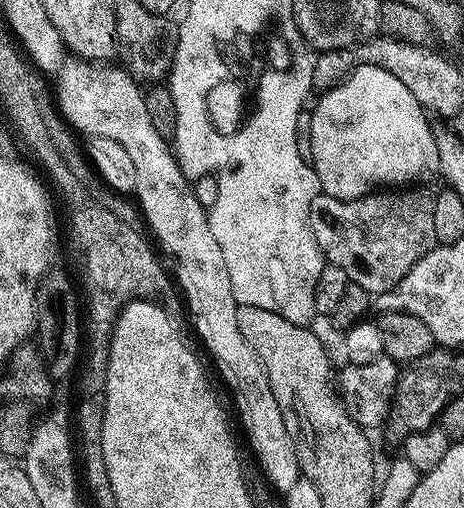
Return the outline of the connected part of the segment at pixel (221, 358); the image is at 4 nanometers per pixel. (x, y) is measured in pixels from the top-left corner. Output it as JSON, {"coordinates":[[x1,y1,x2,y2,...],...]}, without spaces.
{"coordinates":[[81,67,74,77,67,77,61,83,61,103,59,99,59,113,62,118,76,132,85,133,89,137,102,137,103,139,115,139,115,143,123,143,123,148,127,151,127,155,131,155,131,163,135,163,135,183,137,184,135,190,135,201,139,206,140,212,143,214,144,224,147,226,148,232,154,237,157,236,156,244,161,244,160,252,162,254,170,253,173,256,173,261,177,264,177,281,181,284,181,293,185,296,185,305,189,308,189,313,193,316,193,325,197,328,197,333,201,336,201,341,205,344,207,352,213,356,213,361,217,364,217,369,221,372,221,377,225,380,225,385,229,388,229,393,233,396,233,405,237,408,237,417,241,420,241,429,245,432,245,437,248,448,252,450,254,456,257,458,257,464,260,468,261,473,264,474,265,480,269,483,274,490,287,491,295,482,302,480,303,474,299,467,299,459,297,458,297,452,295,451,295,443,291,439,291,435,287,431,287,423,283,423,283,411,279,411,279,403,275,400,275,391,271,391,271,383,267,379,267,371,263,367,261,360,257,358,257,353,251,346,249,341,243,339,243,335,239,331,239,319,237,318,237,300,235,295,231,291,231,275,227,275,227,263,223,260,223,251,219,251,219,243,215,243,215,235,211,235,211,227,209,226,209,215,206,206,199,203,197,198,197,190,191,184,190,178,185,176,185,173,181,170,181,162,177,160,174,150,171,148,170,142,163,136,159,135,159,131,155,131,155,126,151,123,151,118,147,116,147,103,145,102,145,94,142,86,138,82,134,81,128,73,125,72,124,68,116,67,117,69,109,73,99,73,97,71,89,71,87,67]]}

